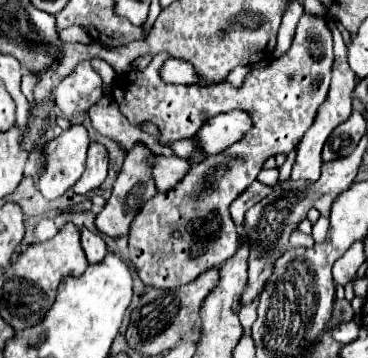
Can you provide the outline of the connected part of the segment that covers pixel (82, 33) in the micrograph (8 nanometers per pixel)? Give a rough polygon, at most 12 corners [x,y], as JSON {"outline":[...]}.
{"outline":[[82,26],[60,30],[64,42],[90,44],[92,38]]}

